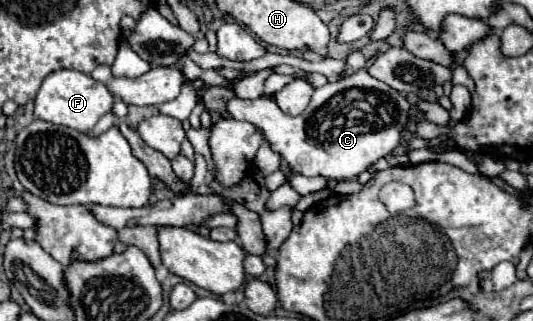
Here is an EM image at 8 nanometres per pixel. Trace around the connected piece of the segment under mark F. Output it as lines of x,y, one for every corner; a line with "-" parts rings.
62,69
44,79
34,99
34,117
54,125
76,129
80,133
88,133
98,123
98,119
112,109
112,103
114,103
114,97
104,83
94,81
86,73
80,73
74,69

